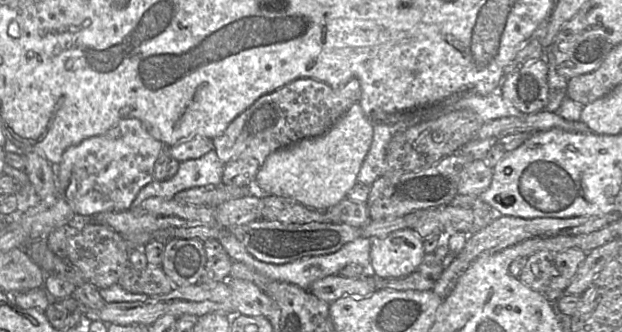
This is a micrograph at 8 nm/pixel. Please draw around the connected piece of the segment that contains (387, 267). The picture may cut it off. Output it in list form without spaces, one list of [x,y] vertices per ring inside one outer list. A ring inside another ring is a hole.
[[[401,229],[371,239],[370,270],[379,277],[408,276],[417,269],[426,255],[424,239],[414,229]]]

